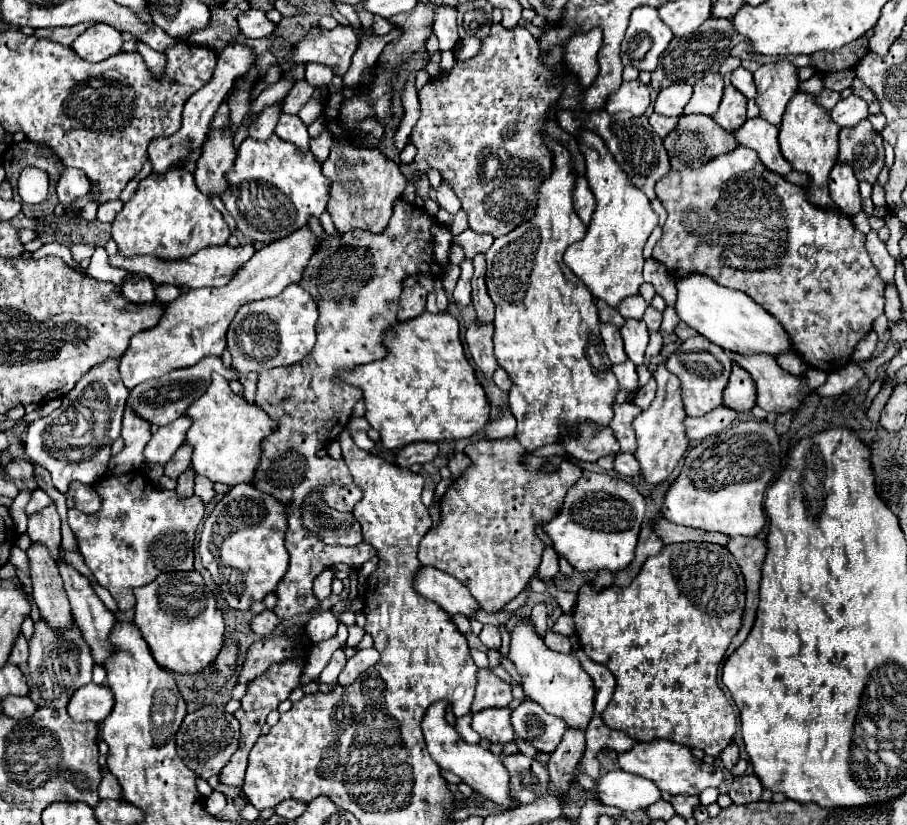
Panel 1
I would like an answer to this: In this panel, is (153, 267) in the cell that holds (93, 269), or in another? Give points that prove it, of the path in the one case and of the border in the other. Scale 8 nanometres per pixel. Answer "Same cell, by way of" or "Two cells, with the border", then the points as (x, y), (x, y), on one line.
Two cells, with the border (109, 255), (108, 262), (112, 266), (114, 266), (114, 268), (121, 268), (123, 271), (132, 274)

